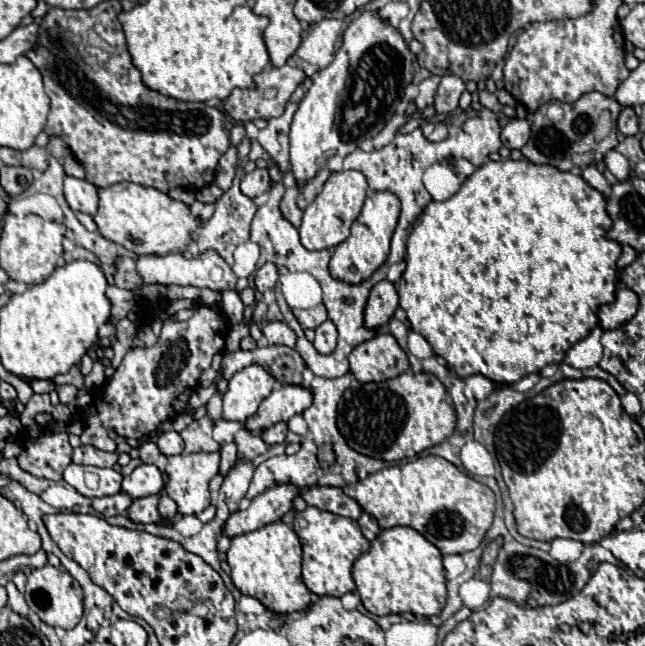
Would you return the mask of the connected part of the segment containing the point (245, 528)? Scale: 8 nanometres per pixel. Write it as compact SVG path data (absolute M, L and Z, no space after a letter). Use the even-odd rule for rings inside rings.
M280 484L264 494L256 496L246 510L234 512L224 522L224 534L228 538L234 538L238 534L254 532L270 522L280 520L288 510L292 510L292 498L300 494L300 488L294 488L292 484Z

